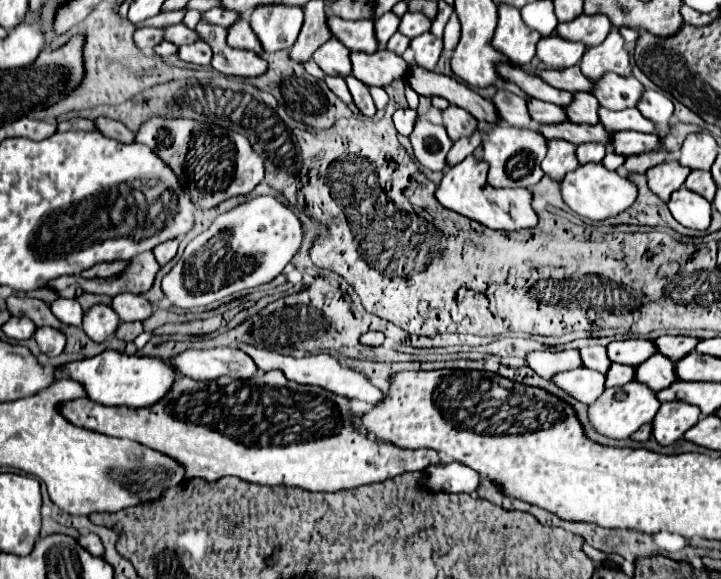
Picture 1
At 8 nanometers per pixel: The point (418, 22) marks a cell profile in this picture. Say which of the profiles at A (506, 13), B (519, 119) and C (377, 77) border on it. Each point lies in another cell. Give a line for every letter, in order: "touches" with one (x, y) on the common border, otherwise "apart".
A: apart
B: apart
C: apart

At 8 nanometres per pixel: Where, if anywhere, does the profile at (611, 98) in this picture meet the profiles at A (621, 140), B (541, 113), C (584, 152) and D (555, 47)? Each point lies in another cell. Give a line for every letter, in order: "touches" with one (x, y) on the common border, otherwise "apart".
A: apart
B: apart
C: apart
D: apart

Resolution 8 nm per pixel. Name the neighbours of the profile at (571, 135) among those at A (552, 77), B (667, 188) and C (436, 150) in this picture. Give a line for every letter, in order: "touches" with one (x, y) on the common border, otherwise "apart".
A: apart
B: apart
C: apart

